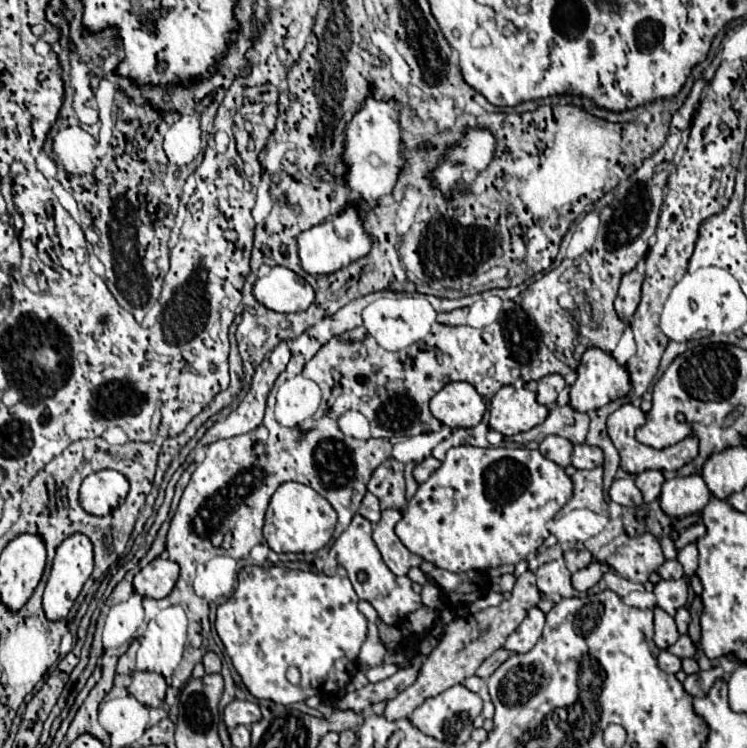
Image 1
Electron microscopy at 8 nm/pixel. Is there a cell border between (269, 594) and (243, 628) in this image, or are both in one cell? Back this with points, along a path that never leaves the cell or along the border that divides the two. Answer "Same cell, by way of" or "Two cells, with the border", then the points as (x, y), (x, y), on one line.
Same cell, by way of (257, 635), (244, 635)

